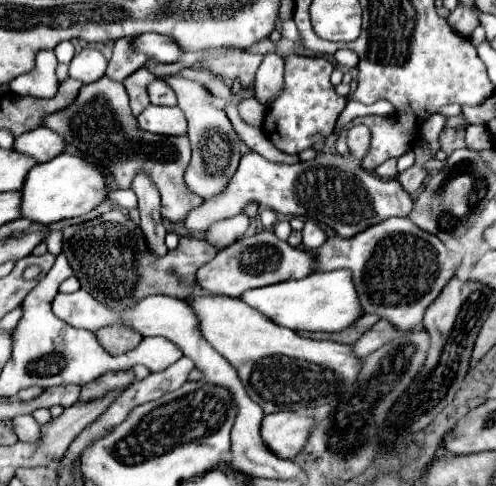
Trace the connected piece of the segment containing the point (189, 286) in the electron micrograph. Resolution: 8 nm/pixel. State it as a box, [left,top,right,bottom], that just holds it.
[63,210,217,306]

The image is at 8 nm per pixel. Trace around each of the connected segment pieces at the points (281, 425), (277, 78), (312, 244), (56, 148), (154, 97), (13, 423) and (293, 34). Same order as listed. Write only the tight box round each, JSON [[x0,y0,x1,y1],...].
[[261,412,313,458],[255,53,284,104],[301,220,327,248],[13,126,65,162],[147,78,177,106],[7,414,39,442],[281,18,300,41]]

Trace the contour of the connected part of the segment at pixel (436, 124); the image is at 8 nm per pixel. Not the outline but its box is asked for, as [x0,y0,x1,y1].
[420,114,447,148]

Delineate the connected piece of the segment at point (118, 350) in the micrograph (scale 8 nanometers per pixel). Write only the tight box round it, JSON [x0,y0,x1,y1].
[95,326,143,354]

